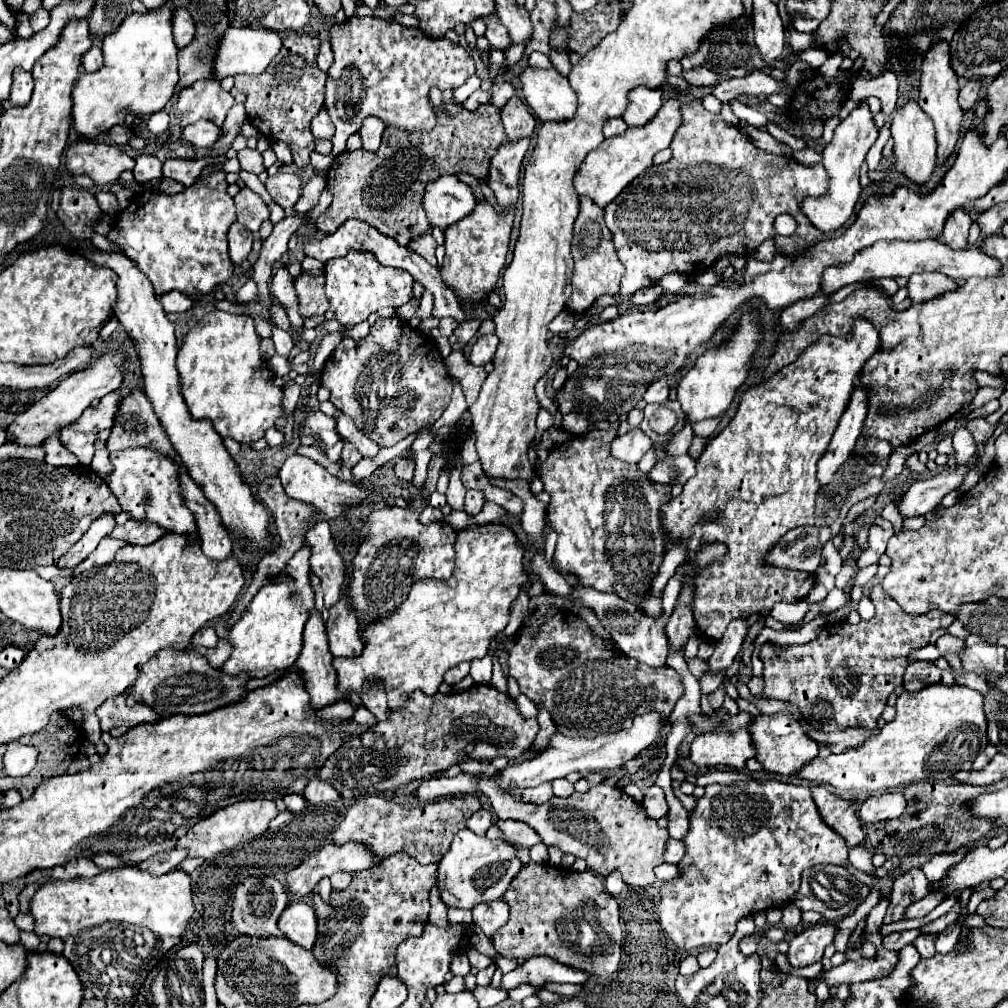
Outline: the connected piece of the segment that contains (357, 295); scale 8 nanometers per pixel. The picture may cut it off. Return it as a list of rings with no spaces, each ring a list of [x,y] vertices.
[[[347,254],[325,264],[325,292],[331,300],[325,318],[337,320],[341,326],[355,326],[381,308],[399,308],[413,300],[413,276],[405,270],[381,266],[371,254]]]

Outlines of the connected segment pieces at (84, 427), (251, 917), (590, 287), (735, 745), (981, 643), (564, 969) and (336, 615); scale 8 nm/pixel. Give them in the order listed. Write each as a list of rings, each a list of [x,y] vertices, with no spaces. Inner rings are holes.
[[[119,390],[107,394],[97,408],[85,410],[85,414],[75,420],[71,426],[61,430],[61,444],[71,450],[83,466],[91,464],[91,458],[95,454],[95,440],[97,432],[103,428],[111,428],[113,420],[119,412],[119,404],[123,400],[123,394]]]
[[[245,878],[237,888],[233,896],[233,924],[241,934],[253,936],[253,938],[271,938],[271,936],[285,936],[277,928],[277,920],[281,916],[281,910],[289,904],[289,894],[285,894],[285,888],[275,878]]]
[[[581,198],[581,212],[575,220],[575,230],[573,230],[573,248],[571,252],[575,252],[575,274],[571,278],[571,286],[573,286],[573,294],[571,298],[567,300],[567,308],[571,312],[585,312],[589,310],[589,306],[595,302],[595,298],[603,296],[603,294],[611,294],[611,296],[617,296],[619,294],[619,282],[623,278],[623,266],[617,258],[617,250],[613,246],[613,240],[611,240],[611,232],[609,228],[605,226],[605,218],[603,218],[603,208],[599,208],[591,198]],[[611,276],[617,276],[615,278],[615,286],[617,290],[613,292],[607,292],[605,284],[607,284],[607,278],[611,280]]]
[[[721,730],[695,736],[691,742],[689,760],[697,766],[727,766],[741,770],[745,766],[745,760],[753,756],[755,750],[751,744],[751,734],[747,734],[747,730]]]
[[[973,634],[967,638],[967,648],[961,654],[961,662],[967,672],[975,672],[979,678],[983,678],[989,684],[989,674],[997,674],[997,676],[1005,674],[1005,648],[993,646],[981,636]]]
[[[531,956],[517,970],[503,976],[501,986],[505,990],[517,988],[519,984],[547,984],[547,982],[569,982],[569,984],[585,984],[591,978],[589,972],[577,970],[573,966],[565,966],[561,962],[553,962],[553,958]]]
[[[341,596],[341,602],[337,602],[337,606],[329,608],[327,638],[329,638],[329,650],[335,658],[339,656],[353,658],[353,656],[359,656],[363,650],[357,616],[349,610],[347,598],[343,596]]]

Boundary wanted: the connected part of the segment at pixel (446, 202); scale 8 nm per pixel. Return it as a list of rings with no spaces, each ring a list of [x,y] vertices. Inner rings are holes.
[[[439,176],[425,186],[423,208],[431,226],[445,230],[449,224],[465,218],[475,206],[475,196],[467,184],[455,176]]]

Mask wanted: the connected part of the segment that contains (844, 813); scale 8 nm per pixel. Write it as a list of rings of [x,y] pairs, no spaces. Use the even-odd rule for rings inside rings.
[[[813,786],[811,790],[823,822],[829,828],[833,828],[837,834],[841,834],[841,838],[847,842],[849,848],[865,844],[865,832],[849,802],[831,794],[825,786]]]

